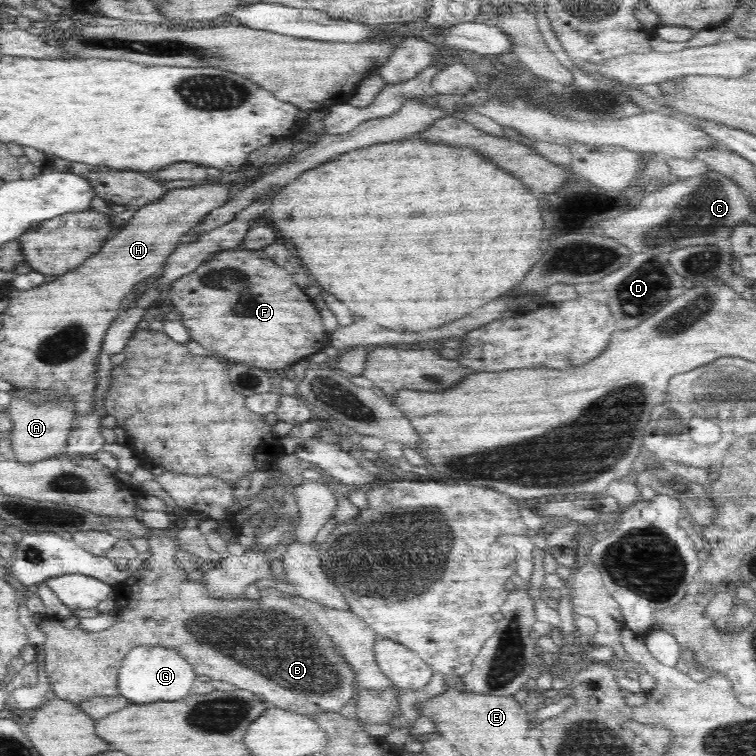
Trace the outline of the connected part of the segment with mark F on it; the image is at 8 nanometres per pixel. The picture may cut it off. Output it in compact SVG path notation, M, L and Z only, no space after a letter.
M238 248L221 250L209 256L190 274L181 276L178 280L171 282L167 289L168 302L174 306L176 312L180 312L182 315L181 321L190 334L190 340L202 344L204 348L208 350L210 356L222 360L222 362L230 362L230 360L232 360L232 362L243 362L244 364L255 366L256 368L262 368L269 373L274 373L274 371L280 368L298 365L302 360L310 356L310 354L320 352L330 342L329 332L326 331L326 327L322 324L319 310L310 302L312 299L304 294L305 290L296 283L296 279L288 271L278 266L271 258L266 257L260 249L247 250Z

